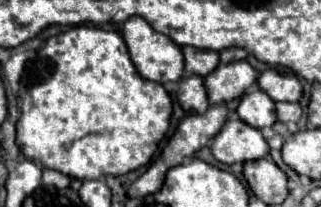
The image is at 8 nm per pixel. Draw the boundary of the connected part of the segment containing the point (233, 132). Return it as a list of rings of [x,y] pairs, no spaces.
[[[237,119],[237,121],[227,121],[223,129],[213,137],[211,151],[217,161],[233,165],[267,157],[269,145],[259,129]]]

